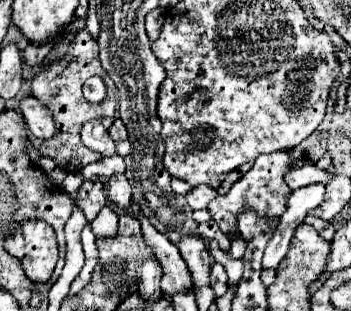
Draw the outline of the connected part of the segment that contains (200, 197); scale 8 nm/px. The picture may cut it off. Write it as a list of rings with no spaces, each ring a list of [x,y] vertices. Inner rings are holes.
[[[199,185],[199,187],[193,187],[193,189],[189,191],[187,203],[189,203],[189,207],[191,207],[193,211],[197,211],[197,209],[207,209],[209,201],[215,199],[215,197],[217,197],[217,191],[215,191],[213,187],[203,187],[203,185]]]

